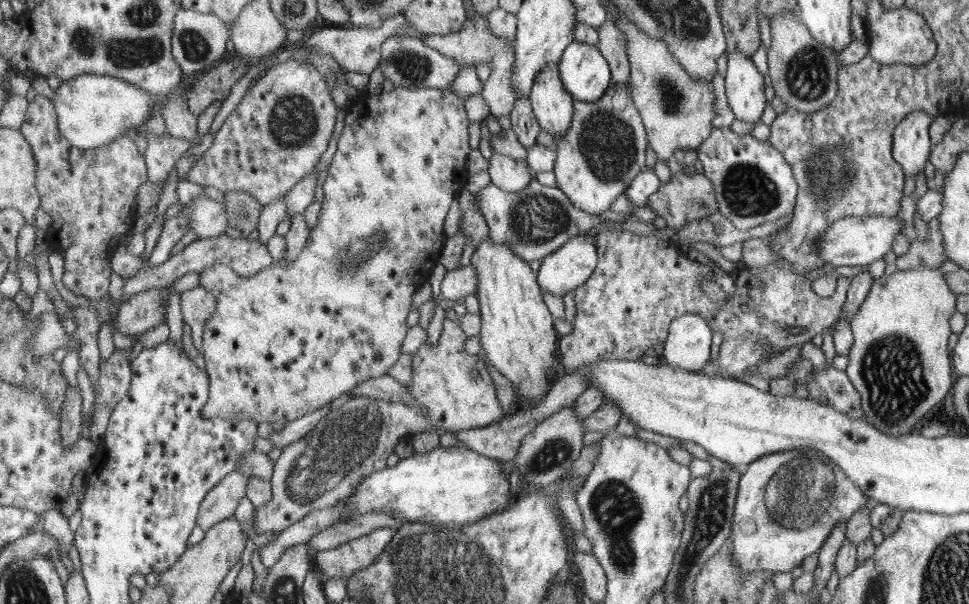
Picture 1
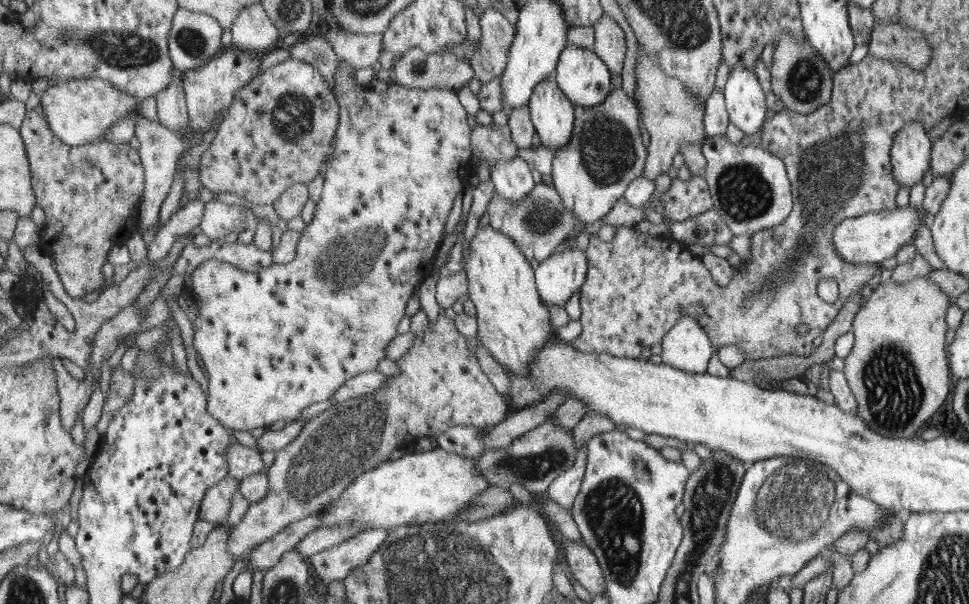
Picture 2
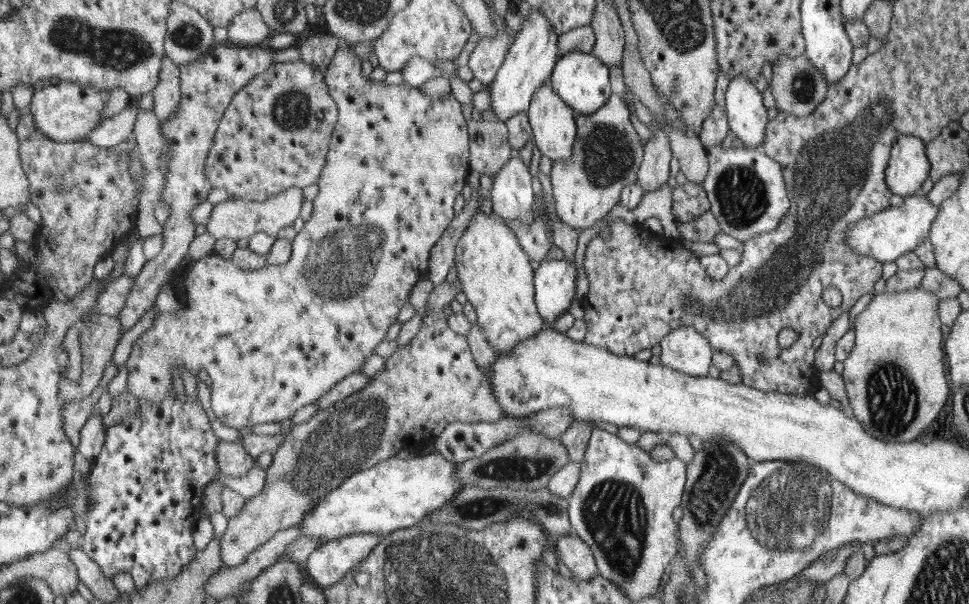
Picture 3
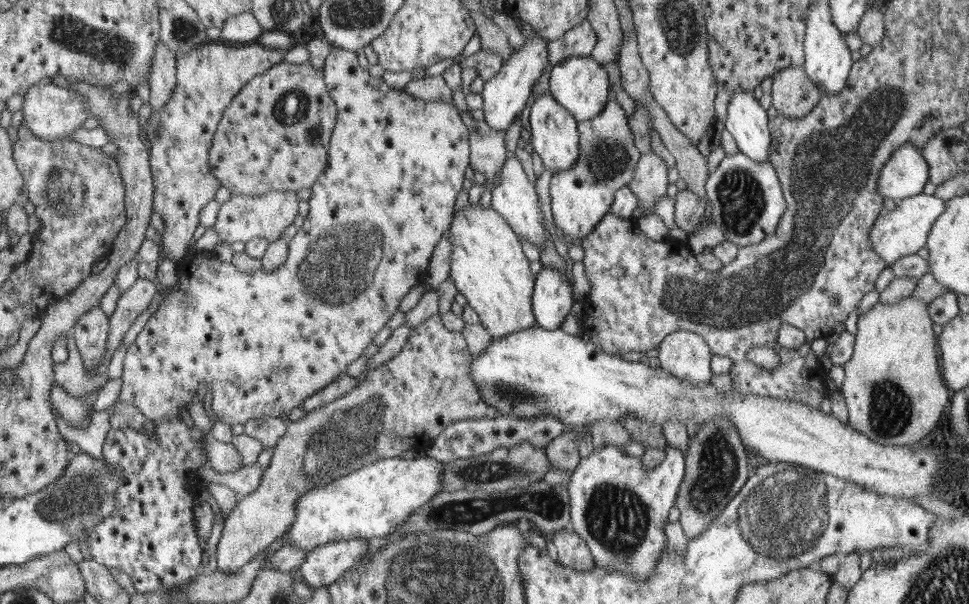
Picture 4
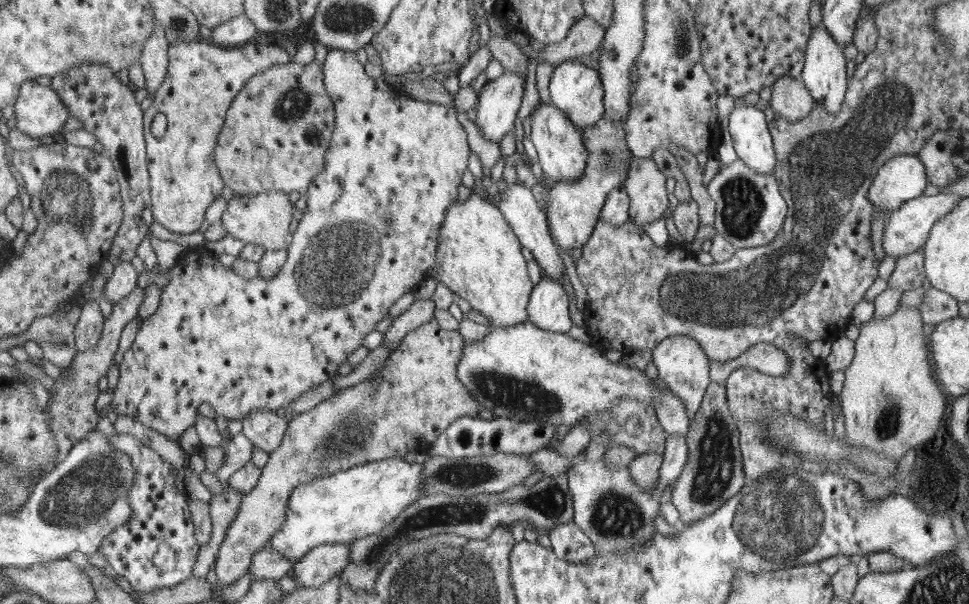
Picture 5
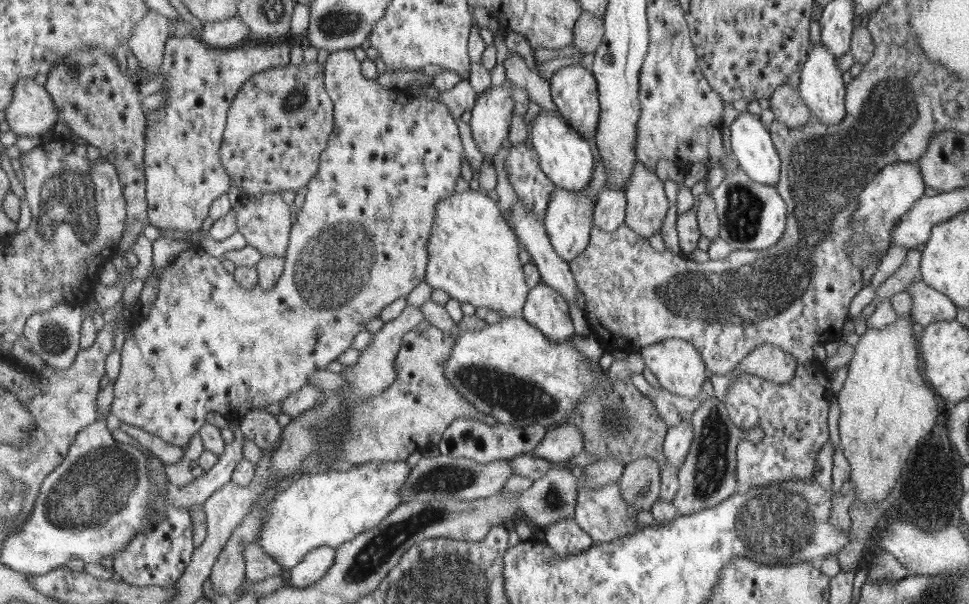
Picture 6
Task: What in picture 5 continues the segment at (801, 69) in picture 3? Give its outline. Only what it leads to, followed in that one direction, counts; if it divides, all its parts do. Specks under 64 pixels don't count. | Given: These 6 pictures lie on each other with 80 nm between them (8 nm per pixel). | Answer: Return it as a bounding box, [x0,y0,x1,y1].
[769,75,816,121]

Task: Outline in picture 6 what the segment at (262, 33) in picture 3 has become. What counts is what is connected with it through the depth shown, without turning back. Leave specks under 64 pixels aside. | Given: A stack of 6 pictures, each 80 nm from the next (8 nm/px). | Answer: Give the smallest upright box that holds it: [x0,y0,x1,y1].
[200,14,250,49]

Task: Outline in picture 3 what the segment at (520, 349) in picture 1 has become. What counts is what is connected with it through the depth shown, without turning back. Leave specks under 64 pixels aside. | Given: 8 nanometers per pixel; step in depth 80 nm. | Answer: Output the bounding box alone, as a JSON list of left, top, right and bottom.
[416,211,547,353]

